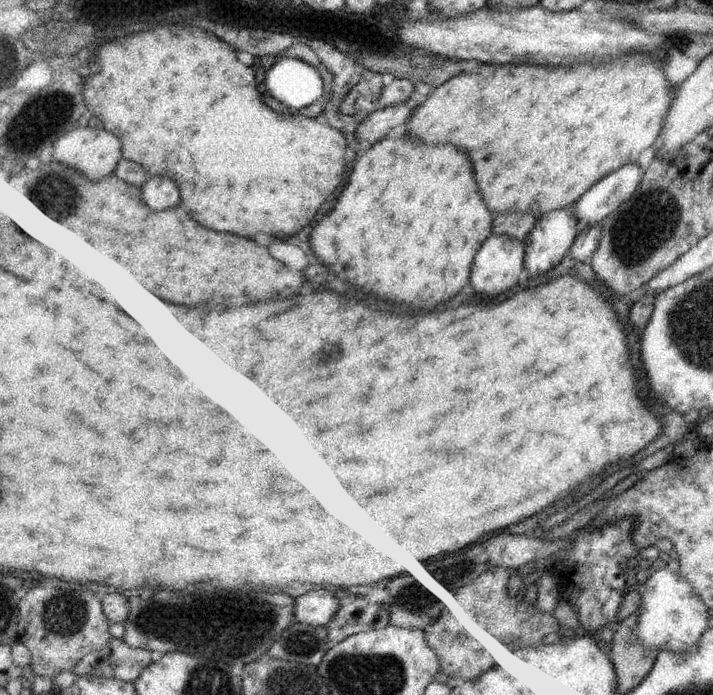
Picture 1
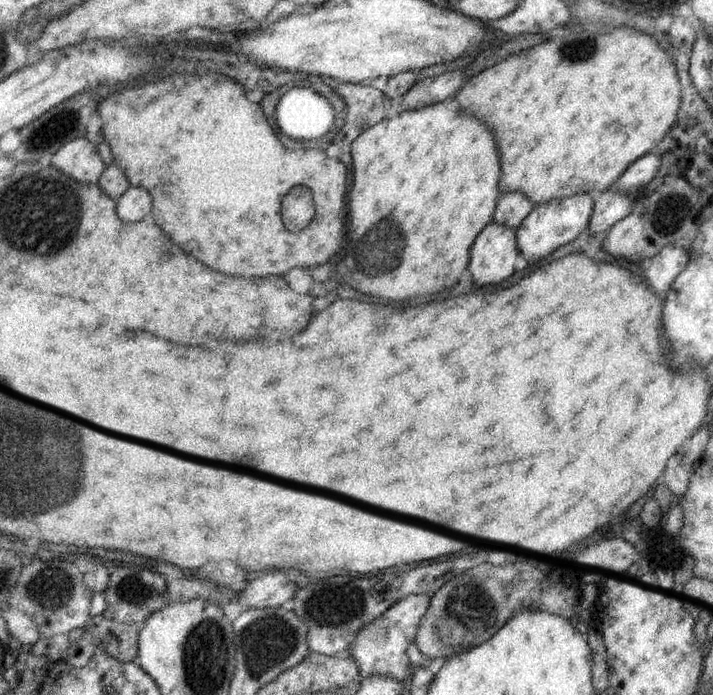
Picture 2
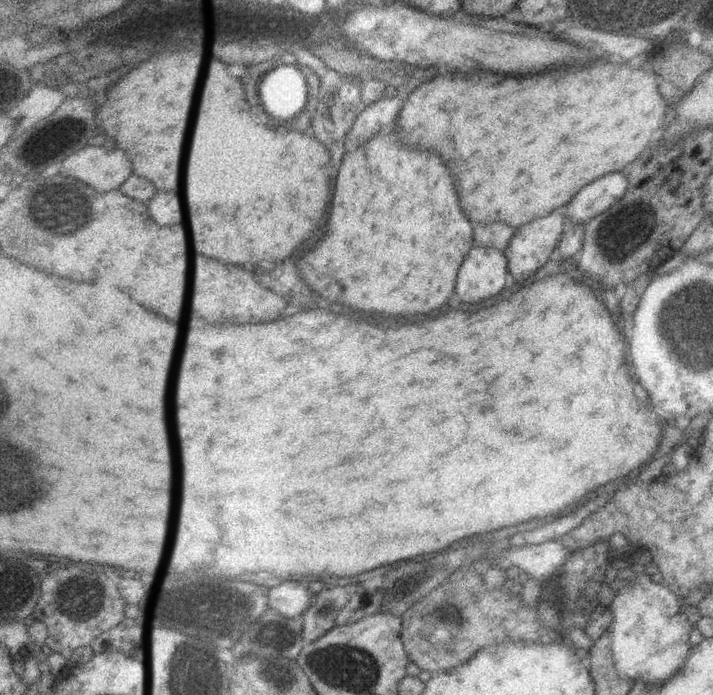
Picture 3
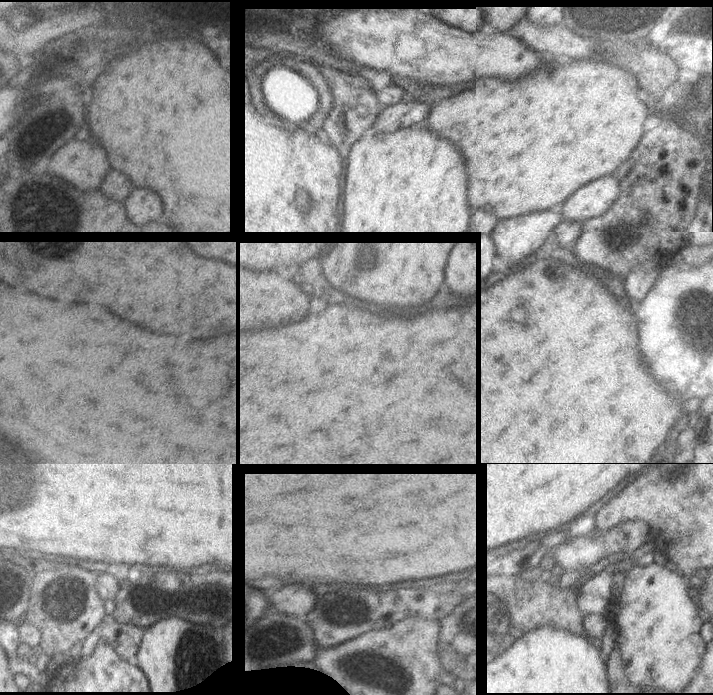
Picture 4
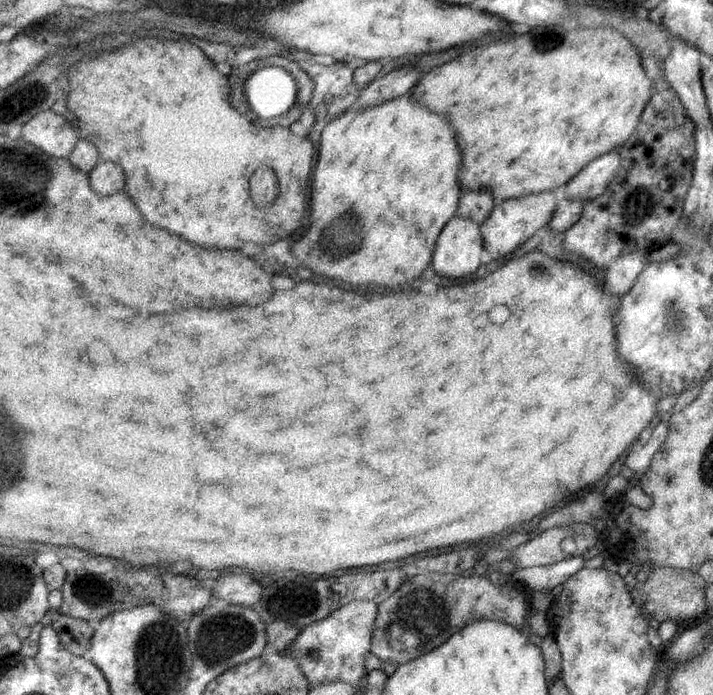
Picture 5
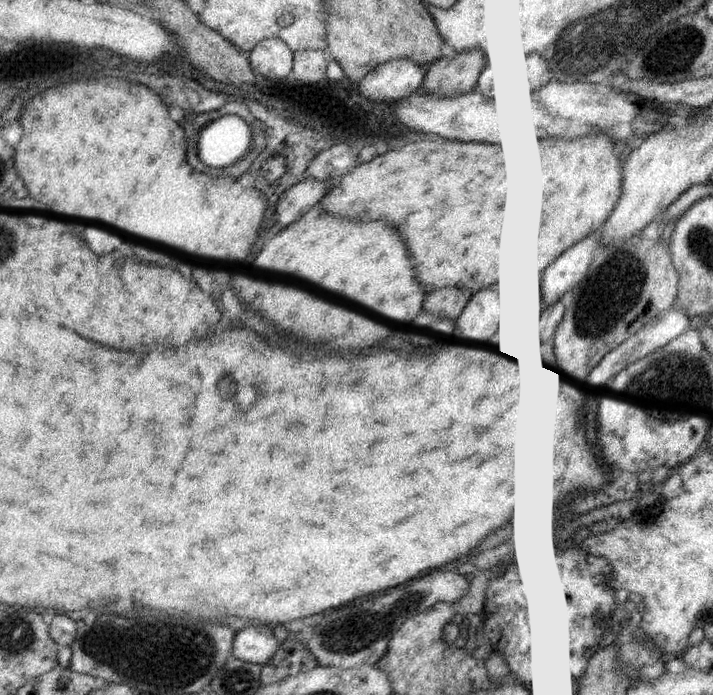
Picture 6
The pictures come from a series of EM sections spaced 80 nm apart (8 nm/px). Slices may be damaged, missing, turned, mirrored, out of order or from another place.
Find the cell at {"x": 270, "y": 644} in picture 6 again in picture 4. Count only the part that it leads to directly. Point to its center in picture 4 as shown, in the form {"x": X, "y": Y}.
{"x": 297, "y": 600}

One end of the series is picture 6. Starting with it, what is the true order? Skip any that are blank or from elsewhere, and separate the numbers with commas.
6, 1, 3, 4, 5, 2

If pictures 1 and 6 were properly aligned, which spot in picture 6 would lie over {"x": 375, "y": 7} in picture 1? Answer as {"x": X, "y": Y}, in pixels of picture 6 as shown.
{"x": 322, "y": 74}

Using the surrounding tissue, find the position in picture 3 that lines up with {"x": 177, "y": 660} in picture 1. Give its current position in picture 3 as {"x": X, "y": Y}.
{"x": 168, "y": 641}

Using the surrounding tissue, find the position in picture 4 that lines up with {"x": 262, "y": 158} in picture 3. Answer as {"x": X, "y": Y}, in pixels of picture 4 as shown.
{"x": 272, "y": 155}

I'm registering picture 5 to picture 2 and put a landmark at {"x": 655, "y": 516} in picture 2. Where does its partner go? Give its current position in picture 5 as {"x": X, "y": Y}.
{"x": 618, "y": 499}

